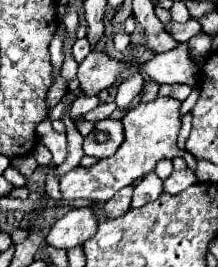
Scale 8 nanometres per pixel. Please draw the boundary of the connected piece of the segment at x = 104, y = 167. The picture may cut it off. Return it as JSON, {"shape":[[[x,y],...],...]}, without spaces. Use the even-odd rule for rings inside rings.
{"shape":[[[157,98],[149,104],[139,104],[137,108],[129,110],[125,114],[123,128],[125,128],[125,140],[121,144],[121,148],[111,156],[111,158],[103,158],[99,160],[95,166],[91,168],[73,168],[71,172],[67,172],[59,184],[61,184],[61,195],[65,201],[77,200],[95,200],[95,202],[107,202],[109,198],[115,196],[117,190],[133,184],[135,180],[143,178],[145,174],[153,172],[155,164],[163,158],[182,157],[186,160],[187,166],[195,171],[196,160],[186,150],[179,150],[175,140],[181,128],[181,116],[179,116],[179,100],[173,98]]]}

